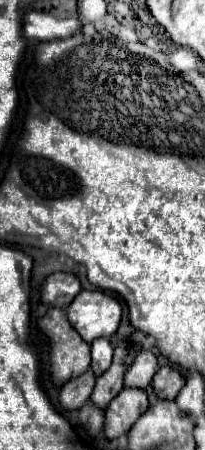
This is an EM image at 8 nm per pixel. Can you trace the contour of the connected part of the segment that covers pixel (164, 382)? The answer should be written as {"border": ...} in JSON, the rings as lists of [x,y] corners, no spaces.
{"border":[[[166,365],[154,373],[152,389],[160,399],[174,399],[182,387],[184,387],[184,377],[174,367]]]}

